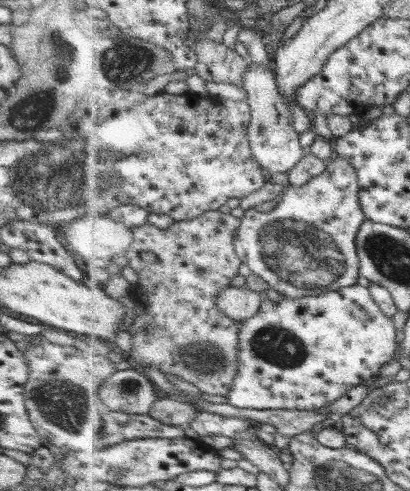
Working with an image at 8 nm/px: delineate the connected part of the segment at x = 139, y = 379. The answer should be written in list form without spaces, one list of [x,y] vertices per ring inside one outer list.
[[[123,360],[116,373],[101,385],[99,396],[114,411],[149,414],[162,395],[146,374]]]

